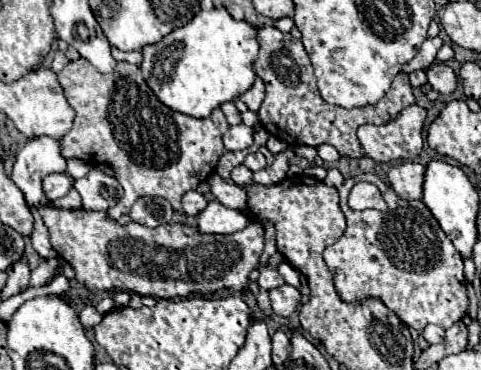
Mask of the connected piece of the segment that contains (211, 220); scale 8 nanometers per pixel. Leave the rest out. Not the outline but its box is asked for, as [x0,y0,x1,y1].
[197,200,249,234]

